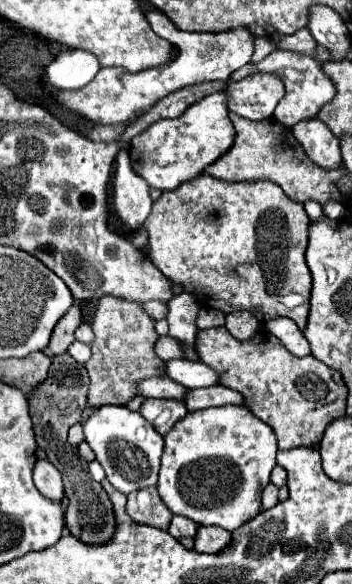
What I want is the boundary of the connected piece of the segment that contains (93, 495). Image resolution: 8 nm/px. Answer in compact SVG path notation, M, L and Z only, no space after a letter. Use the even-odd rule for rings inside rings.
M68 353L52 359L52 367L48 379L30 399L30 417L36 429L38 447L42 447L48 455L48 461L62 473L68 507L66 507L66 527L70 533L86 545L104 545L114 537L116 517L112 503L98 481L92 479L88 471L88 461L80 459L78 449L66 441L68 429L80 421L82 411L86 407L88 393L88 373L86 367L76 363Z

